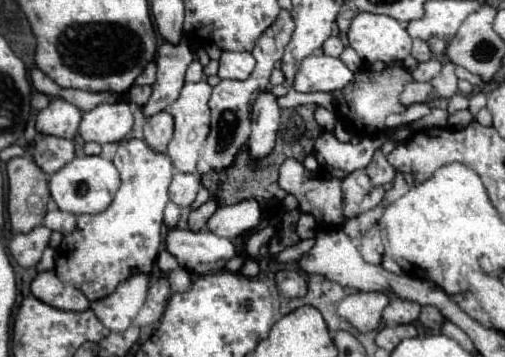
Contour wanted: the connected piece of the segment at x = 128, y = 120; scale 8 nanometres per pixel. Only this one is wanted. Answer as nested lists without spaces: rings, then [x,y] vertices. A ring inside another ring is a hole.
[[[128,102],[98,104],[94,110],[84,112],[82,122],[80,122],[80,136],[84,138],[84,142],[98,142],[98,144],[120,142],[132,130],[132,126],[134,126],[134,116],[132,116]]]

